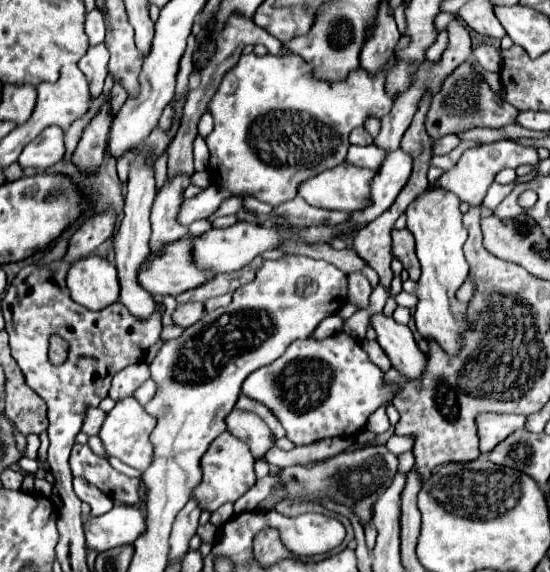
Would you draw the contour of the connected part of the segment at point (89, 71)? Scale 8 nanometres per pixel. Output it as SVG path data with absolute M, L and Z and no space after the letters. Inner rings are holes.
M96 44L92 46L82 60L78 62L78 68L84 72L84 76L88 78L90 84L90 94L94 98L98 98L102 94L102 86L104 86L104 78L108 74L108 48L104 44Z

